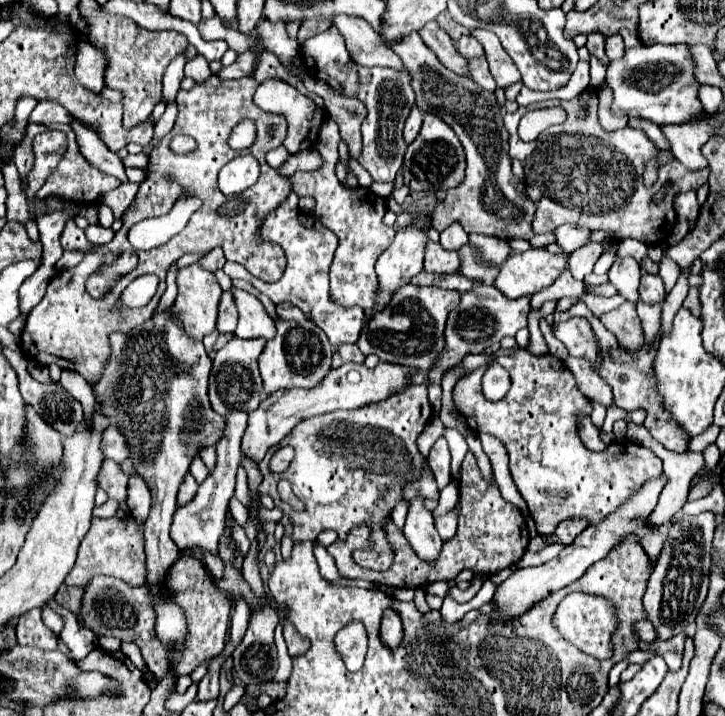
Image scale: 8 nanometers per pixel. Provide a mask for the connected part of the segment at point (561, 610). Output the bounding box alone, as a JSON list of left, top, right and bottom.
[553,592,615,658]

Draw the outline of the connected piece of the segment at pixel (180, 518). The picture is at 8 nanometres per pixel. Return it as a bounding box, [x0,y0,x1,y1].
[171,412,247,554]

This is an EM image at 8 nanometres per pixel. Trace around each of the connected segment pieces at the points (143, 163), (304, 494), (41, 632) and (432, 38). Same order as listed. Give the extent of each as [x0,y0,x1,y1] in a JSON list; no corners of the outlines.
[[123,152,149,168],[259,386,433,542],[15,610,59,650],[419,22,469,78]]

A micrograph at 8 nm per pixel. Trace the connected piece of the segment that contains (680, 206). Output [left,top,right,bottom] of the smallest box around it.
[675,190,699,232]

